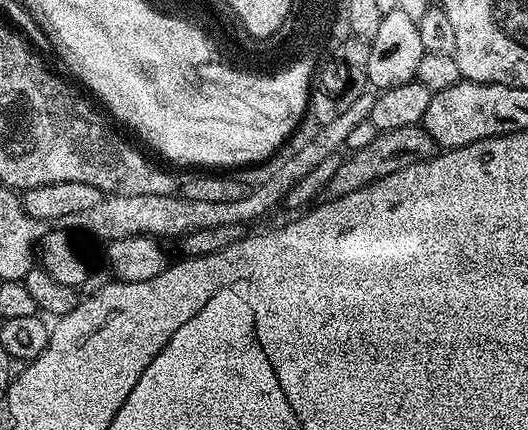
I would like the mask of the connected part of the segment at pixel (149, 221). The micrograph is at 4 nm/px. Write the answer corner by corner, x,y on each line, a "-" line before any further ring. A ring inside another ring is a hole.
365,94
354,98
338,118
319,125
315,131
315,137
311,139
302,150
291,153
289,160
284,160
260,185
249,187
247,194
238,198
238,202
194,202
186,200
179,194
159,196
158,194
122,194
121,196
105,195
98,206
78,214
74,218
74,224
81,233
89,232
97,236
101,242
109,240
121,240
122,238
134,238
135,236
173,236
179,238
197,232
198,230
210,230
210,226
234,226
235,224
251,225
252,220
267,214
271,208
276,208
287,198
294,189
322,162
325,158
337,155
348,143
351,131
358,122
368,119
370,110
374,106
376,96

